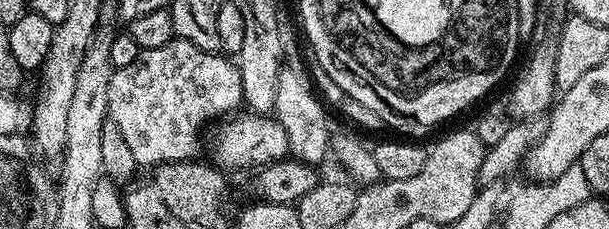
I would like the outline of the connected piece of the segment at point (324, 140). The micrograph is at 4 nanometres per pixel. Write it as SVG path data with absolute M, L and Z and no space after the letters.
M288 58L280 65L277 79L277 94L272 109L275 120L279 121L289 138L290 156L294 160L305 161L318 166L328 156L331 131L327 129L326 108L314 91L310 70L295 60Z

